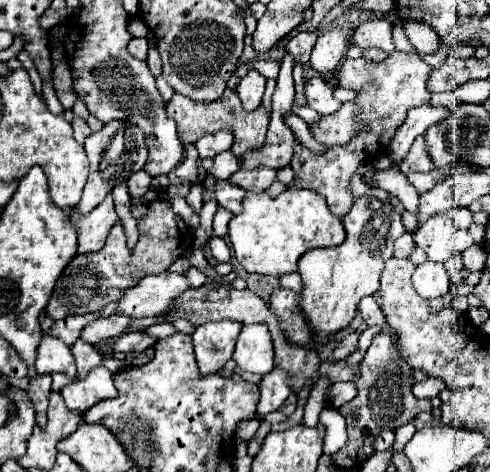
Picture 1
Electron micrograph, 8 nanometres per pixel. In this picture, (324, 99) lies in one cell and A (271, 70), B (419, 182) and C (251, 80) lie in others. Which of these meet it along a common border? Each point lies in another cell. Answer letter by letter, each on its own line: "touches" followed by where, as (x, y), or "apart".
A: apart
B: apart
C: apart

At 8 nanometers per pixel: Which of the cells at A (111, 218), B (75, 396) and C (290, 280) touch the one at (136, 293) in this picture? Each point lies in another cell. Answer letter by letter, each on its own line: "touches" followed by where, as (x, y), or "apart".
A: apart
B: apart
C: apart

